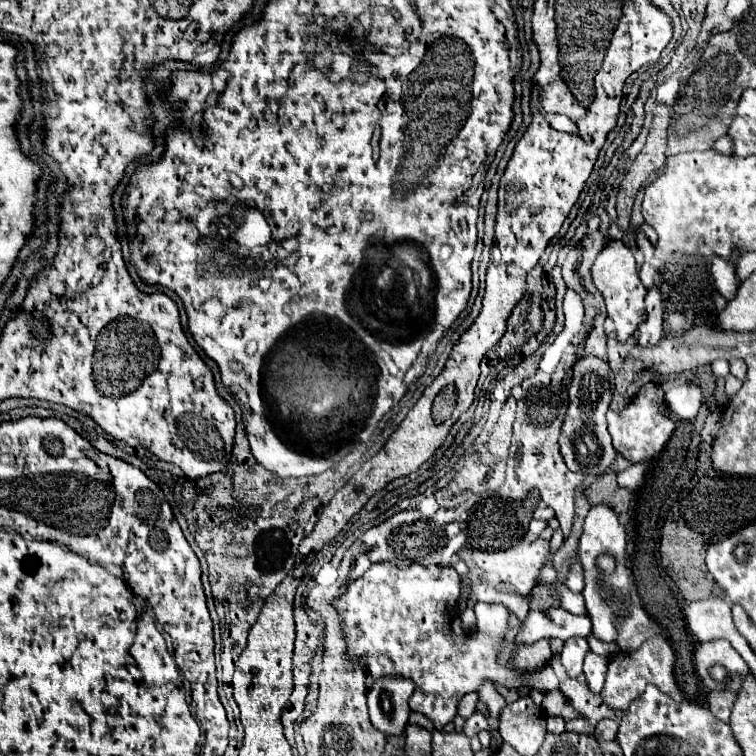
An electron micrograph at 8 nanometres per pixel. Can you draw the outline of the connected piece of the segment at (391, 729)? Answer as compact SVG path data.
M386 677L374 681L368 691L370 723L384 735L400 737L408 725L408 699L414 693L414 683L404 677Z

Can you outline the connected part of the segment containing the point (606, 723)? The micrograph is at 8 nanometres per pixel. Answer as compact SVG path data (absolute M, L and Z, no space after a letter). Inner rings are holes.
M602 719L598 725L596 725L596 731L594 731L594 737L598 741L614 741L616 739L616 731L618 731L618 723L614 719Z

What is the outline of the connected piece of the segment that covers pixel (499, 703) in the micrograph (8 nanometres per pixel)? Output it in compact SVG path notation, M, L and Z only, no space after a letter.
M484 683L482 687L480 687L480 701L484 701L486 705L488 705L488 711L490 711L490 717L498 717L498 713L500 713L500 709L504 707L504 697L494 689L494 685L490 685L490 683Z

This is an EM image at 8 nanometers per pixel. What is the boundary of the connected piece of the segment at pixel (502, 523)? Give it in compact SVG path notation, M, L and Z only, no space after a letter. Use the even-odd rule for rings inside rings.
M530 491L530 495L524 501L506 501L498 497L488 497L476 503L470 513L468 521L464 523L466 533L466 545L476 551L502 551L508 549L512 543L518 543L524 539L528 523L532 519L534 509L538 507L538 491Z

